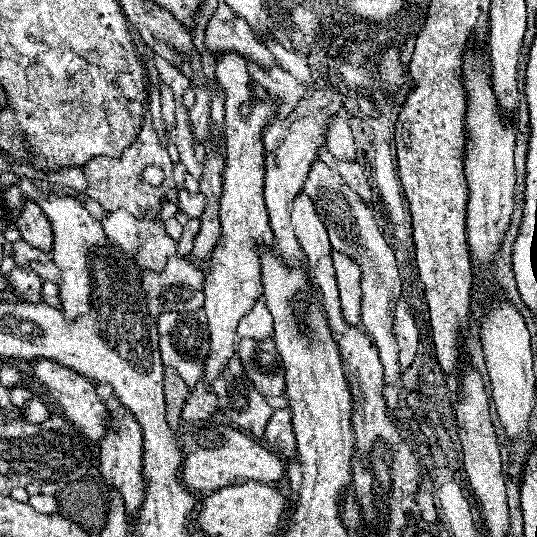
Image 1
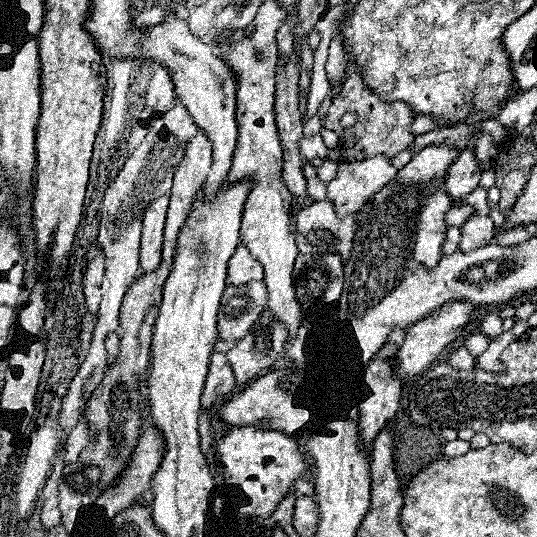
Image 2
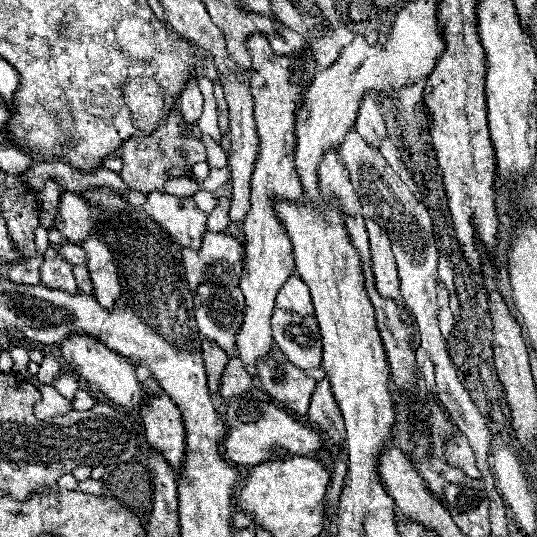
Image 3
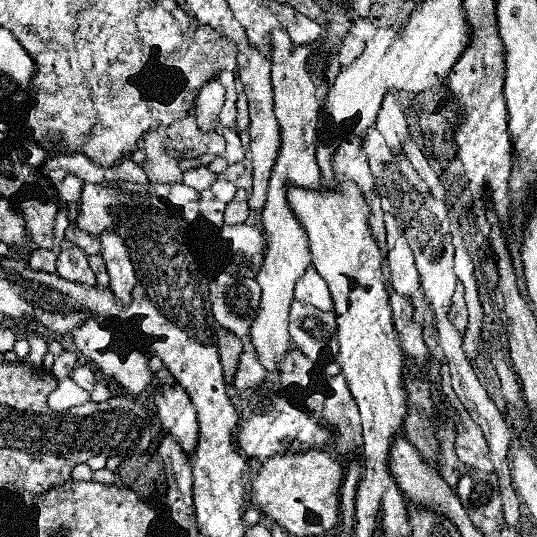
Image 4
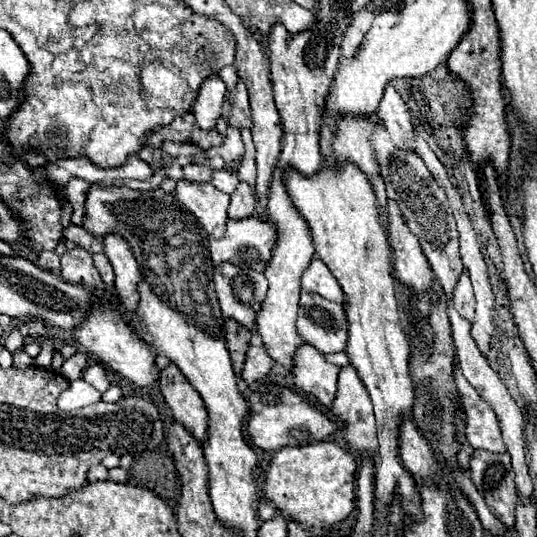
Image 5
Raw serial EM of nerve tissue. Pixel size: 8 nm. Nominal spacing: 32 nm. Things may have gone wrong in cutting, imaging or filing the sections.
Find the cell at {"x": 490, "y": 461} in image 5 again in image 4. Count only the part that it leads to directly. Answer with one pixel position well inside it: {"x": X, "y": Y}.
{"x": 480, "y": 495}

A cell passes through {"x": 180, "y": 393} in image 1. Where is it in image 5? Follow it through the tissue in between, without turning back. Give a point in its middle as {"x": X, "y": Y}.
{"x": 238, "y": 340}

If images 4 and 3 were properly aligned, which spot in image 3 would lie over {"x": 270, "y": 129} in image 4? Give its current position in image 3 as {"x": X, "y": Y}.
{"x": 251, "y": 137}

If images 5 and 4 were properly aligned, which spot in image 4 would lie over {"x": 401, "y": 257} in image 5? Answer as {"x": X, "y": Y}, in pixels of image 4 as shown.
{"x": 395, "y": 270}

